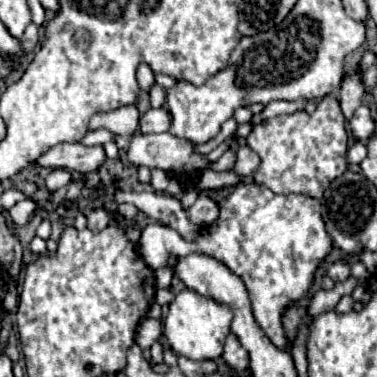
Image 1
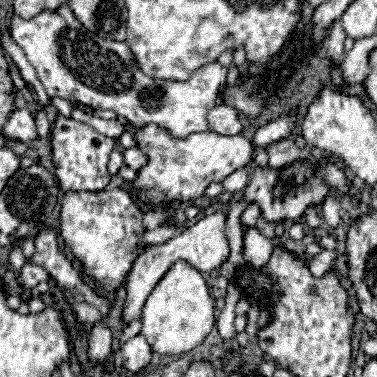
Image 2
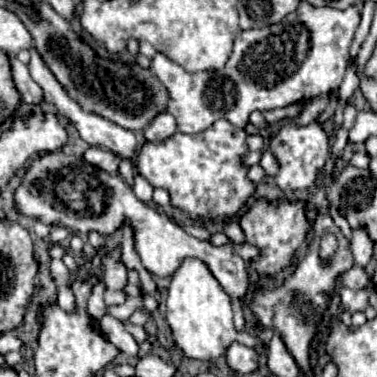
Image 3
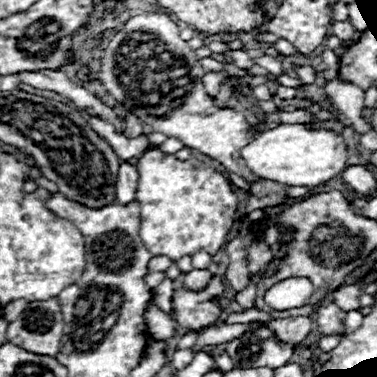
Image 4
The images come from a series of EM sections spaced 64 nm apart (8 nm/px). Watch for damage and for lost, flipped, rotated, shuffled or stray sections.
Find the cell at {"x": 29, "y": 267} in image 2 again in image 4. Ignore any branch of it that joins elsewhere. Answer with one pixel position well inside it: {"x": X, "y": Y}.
{"x": 330, "y": 317}

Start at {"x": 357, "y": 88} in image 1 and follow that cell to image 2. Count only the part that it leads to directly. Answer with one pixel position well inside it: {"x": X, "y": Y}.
{"x": 41, "y": 122}

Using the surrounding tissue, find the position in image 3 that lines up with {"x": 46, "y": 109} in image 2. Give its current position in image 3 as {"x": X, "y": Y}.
{"x": 335, "y": 106}

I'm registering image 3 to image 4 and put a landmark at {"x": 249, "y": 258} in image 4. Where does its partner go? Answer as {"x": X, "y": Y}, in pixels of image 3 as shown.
{"x": 280, "y": 219}

